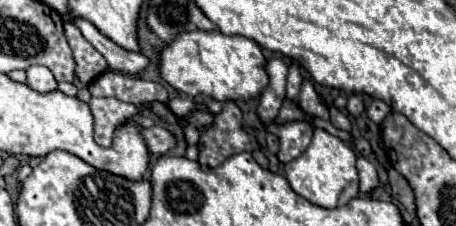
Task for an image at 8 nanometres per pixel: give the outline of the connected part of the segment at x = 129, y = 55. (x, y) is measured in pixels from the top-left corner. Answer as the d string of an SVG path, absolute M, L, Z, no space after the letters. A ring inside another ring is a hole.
M72 16L70 22L82 32L82 36L106 58L108 66L112 70L120 70L120 72L128 72L128 74L138 74L146 68L148 58L138 54L138 52L130 52L124 50L122 46L114 44L110 38L106 38L94 24L90 24L88 20L80 18L80 16Z

